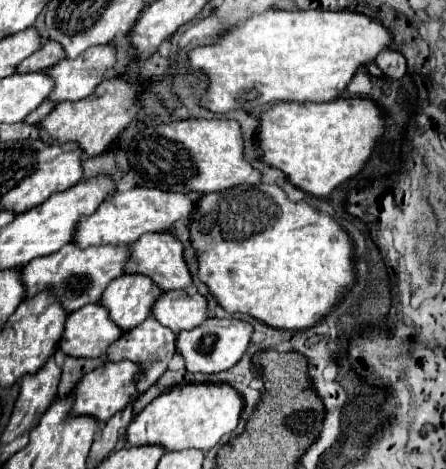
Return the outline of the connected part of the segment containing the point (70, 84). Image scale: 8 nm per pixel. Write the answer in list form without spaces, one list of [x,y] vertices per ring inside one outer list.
[[[95,46],[83,52],[77,60],[61,60],[47,70],[47,74],[55,80],[55,88],[51,90],[49,102],[65,102],[65,100],[81,100],[89,96],[105,78],[105,74],[115,64],[115,48]]]

